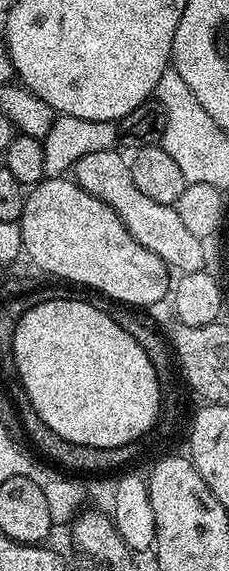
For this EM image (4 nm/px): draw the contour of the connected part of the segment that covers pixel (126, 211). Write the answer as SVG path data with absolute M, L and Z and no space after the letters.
M113 148L82 155L74 166L76 184L109 205L122 219L133 239L142 247L146 247L146 251L158 255L158 259L162 259L169 270L189 273L200 264L201 244L182 224L182 215L178 215L175 205L154 203L154 199L142 195L142 191L134 187L129 158L118 152Z

